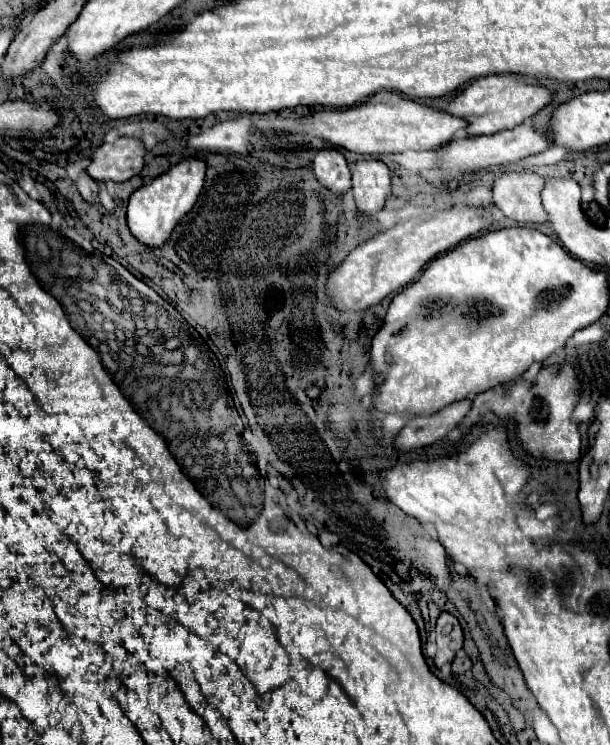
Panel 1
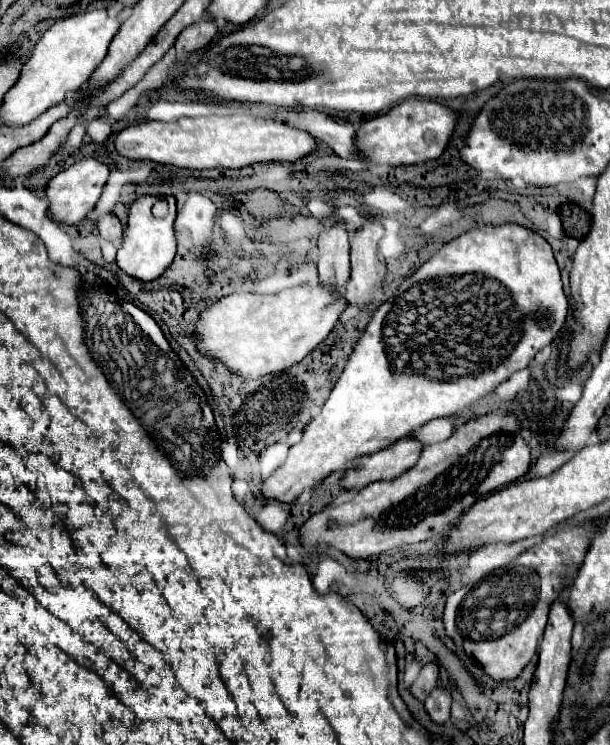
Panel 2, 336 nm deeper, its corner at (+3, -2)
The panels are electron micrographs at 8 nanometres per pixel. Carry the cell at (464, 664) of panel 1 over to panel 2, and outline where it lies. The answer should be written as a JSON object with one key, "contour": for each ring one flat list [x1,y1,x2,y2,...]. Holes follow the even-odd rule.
{"contour":[[433,689,425,701,425,711,429,713,433,723,443,725,449,719,449,705,451,705,451,693,445,689]]}

